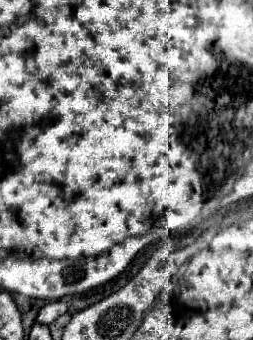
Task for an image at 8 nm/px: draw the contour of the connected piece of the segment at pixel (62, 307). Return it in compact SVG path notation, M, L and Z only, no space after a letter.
M56 300L56 302L48 302L46 306L42 306L40 308L40 312L38 312L38 322L40 324L50 324L50 322L54 322L58 316L62 316L64 312L68 310L68 304L64 302L64 300Z

